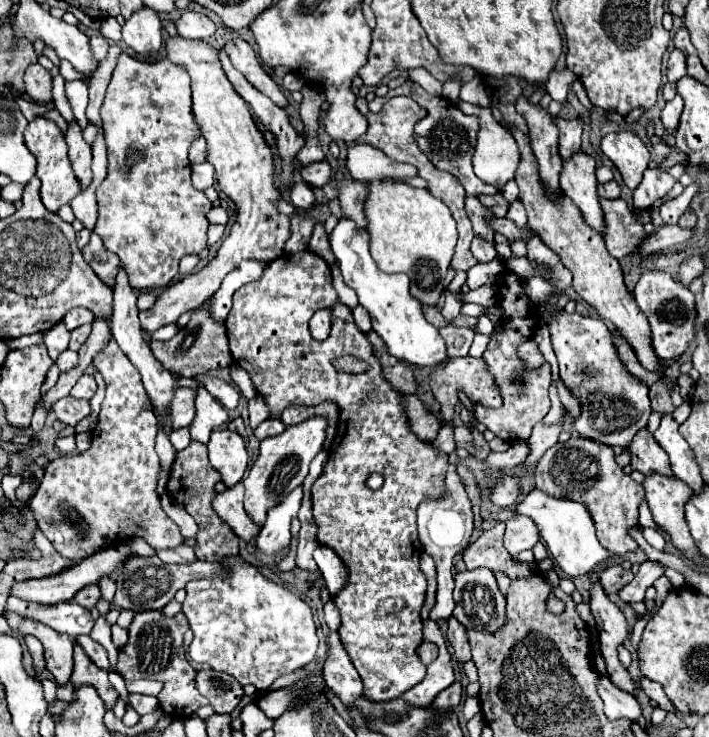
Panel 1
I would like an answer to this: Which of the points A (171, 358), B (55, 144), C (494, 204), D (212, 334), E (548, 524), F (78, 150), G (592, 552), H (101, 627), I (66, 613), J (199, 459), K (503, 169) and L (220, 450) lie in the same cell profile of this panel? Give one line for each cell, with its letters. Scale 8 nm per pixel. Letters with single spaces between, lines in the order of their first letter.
A D
B
C
E G
F
H
I
J
K
L

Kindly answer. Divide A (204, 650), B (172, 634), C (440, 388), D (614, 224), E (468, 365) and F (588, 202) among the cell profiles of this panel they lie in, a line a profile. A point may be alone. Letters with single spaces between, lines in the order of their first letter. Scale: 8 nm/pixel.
A
B
C E
D
F

